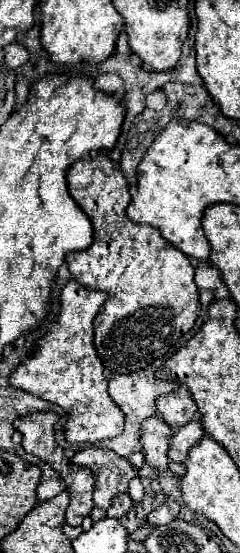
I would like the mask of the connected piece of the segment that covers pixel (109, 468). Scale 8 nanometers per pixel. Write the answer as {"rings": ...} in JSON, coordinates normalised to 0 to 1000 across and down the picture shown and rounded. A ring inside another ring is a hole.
{"rings":[[[358,808],[300,826],[300,837],[367,844],[400,859],[400,888],[392,888],[392,913],[450,920],[483,895],[533,892],[533,877],[575,852],[525,834],[500,830],[483,819],[408,808]]]}

